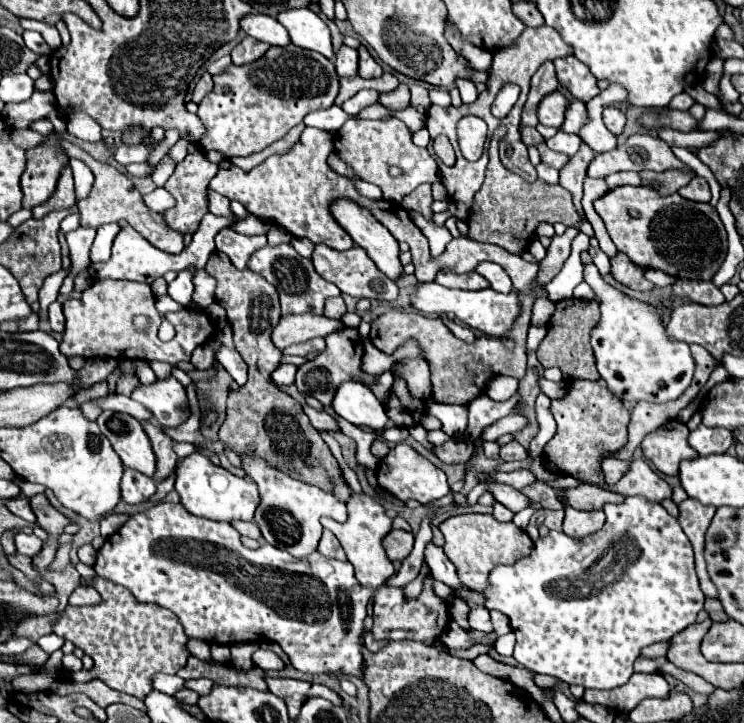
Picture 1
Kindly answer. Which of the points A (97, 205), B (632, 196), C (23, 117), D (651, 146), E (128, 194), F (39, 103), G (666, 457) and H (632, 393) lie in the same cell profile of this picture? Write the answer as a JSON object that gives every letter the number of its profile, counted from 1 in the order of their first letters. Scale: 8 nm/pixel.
{"A":1,"B":2,"C":3,"D":4,"E":1,"F":3,"G":5,"H":6}

